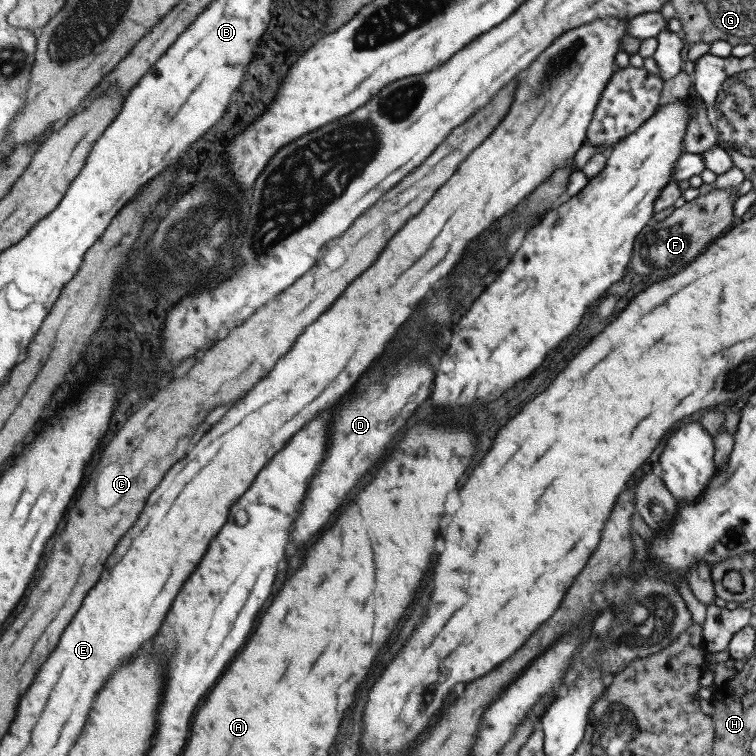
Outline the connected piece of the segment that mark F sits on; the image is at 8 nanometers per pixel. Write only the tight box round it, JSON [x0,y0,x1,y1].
[631,187,737,282]

